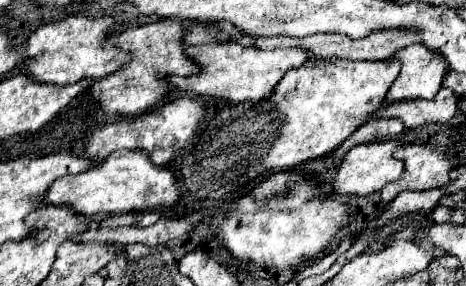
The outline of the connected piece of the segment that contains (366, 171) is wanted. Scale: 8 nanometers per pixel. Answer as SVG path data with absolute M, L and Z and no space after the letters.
M388 140L388 142L374 142L374 144L352 148L344 156L340 170L334 174L334 190L338 194L344 194L344 196L368 196L368 194L378 192L384 184L400 178L400 174L404 170L404 162L400 162L392 156L392 152L398 146L400 146L398 142Z

